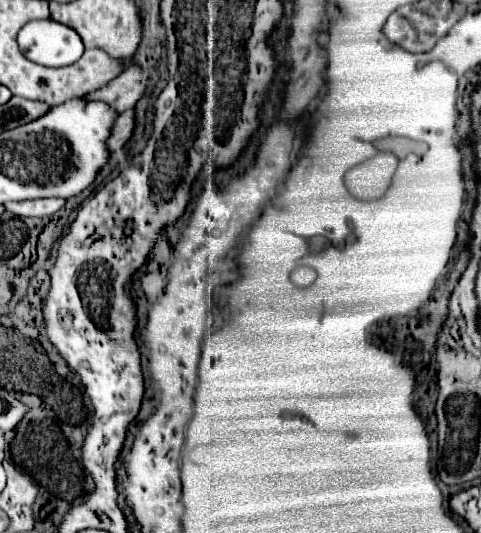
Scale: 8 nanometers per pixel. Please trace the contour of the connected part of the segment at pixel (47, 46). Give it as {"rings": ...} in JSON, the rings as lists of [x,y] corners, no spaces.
{"rings":[[[52,19],[26,23],[18,33],[18,45],[30,61],[44,67],[66,67],[84,53],[78,33]]]}

